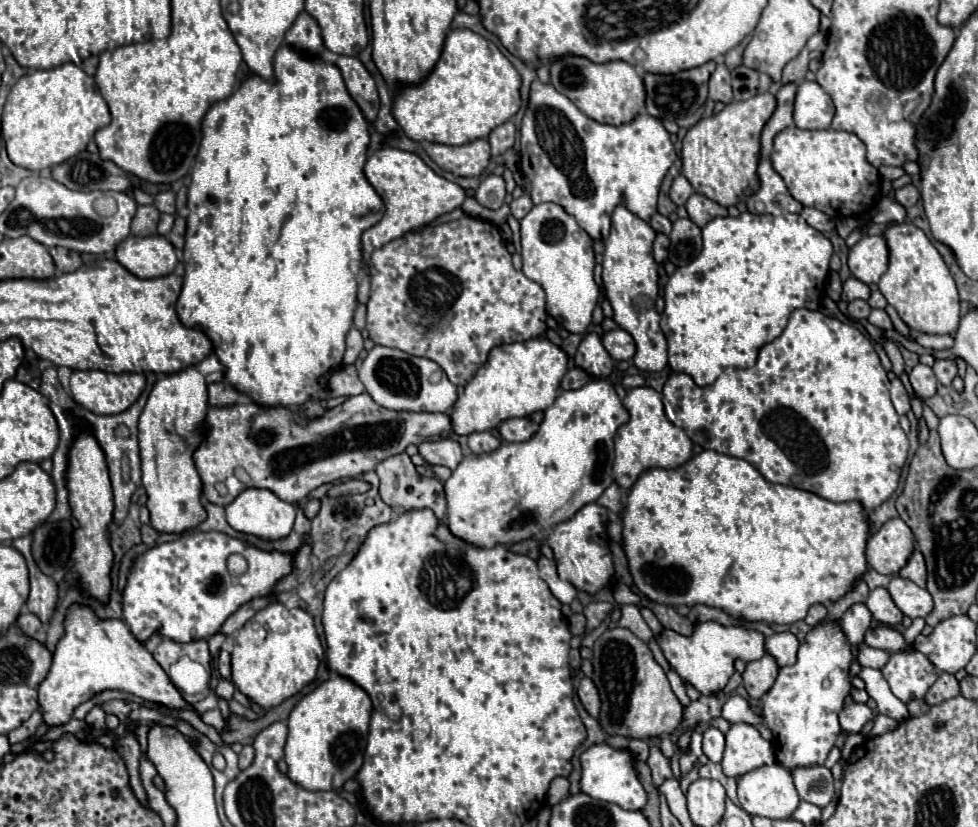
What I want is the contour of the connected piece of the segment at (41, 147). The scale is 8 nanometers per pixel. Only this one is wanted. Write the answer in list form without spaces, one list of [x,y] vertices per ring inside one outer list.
[[[76,64],[34,70],[22,76],[12,86],[2,112],[2,136],[6,138],[8,156],[16,166],[28,170],[42,170],[66,162],[86,150],[94,132],[108,124],[110,110],[94,78]]]

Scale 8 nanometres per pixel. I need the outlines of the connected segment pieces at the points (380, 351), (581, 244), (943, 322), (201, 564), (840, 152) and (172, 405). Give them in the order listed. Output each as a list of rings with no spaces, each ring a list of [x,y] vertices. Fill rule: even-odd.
[[[374,346],[366,354],[366,358],[358,370],[358,376],[360,376],[362,384],[366,386],[366,392],[372,396],[372,400],[390,410],[448,412],[458,398],[456,386],[448,380],[448,376],[436,362],[432,362],[428,358],[410,356],[396,348]]]
[[[538,204],[534,206],[522,220],[520,220],[520,234],[522,234],[522,272],[538,282],[546,292],[546,310],[548,314],[558,320],[570,334],[584,334],[592,322],[592,312],[598,304],[598,286],[594,282],[594,250],[592,238],[576,224],[572,216],[568,216],[556,204]]]
[[[894,224],[884,232],[890,248],[890,264],[886,274],[880,278],[878,288],[892,304],[900,318],[916,332],[922,334],[956,334],[960,322],[960,298],[954,278],[942,262],[942,256],[928,240],[928,236],[914,224]]]
[[[190,532],[136,558],[122,598],[124,618],[140,642],[156,632],[176,642],[208,638],[250,598],[270,594],[274,582],[290,574],[290,562],[294,562],[292,552],[264,552],[224,532]],[[230,554],[242,554],[248,562],[248,570],[236,584],[226,568]]]
[[[788,126],[774,138],[770,160],[794,200],[802,206],[816,208],[834,220],[860,218],[868,214],[880,198],[882,178],[878,170],[868,164],[864,142],[856,134]]]
[[[194,368],[160,378],[138,422],[142,460],[142,486],[148,496],[150,526],[160,534],[182,534],[206,520],[202,504],[202,480],[194,466],[194,450],[202,442],[208,410],[208,384]]]

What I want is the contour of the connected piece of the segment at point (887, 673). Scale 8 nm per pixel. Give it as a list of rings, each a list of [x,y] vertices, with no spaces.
[[[916,650],[890,654],[890,660],[882,668],[882,674],[890,684],[892,694],[902,702],[924,698],[926,690],[938,678],[936,668],[930,664],[930,660]]]

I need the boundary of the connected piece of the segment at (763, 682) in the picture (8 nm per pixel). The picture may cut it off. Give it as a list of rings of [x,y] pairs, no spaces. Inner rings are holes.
[[[764,654],[764,658],[746,664],[746,672],[742,674],[744,678],[744,688],[750,698],[760,700],[776,682],[778,666],[772,656]]]

